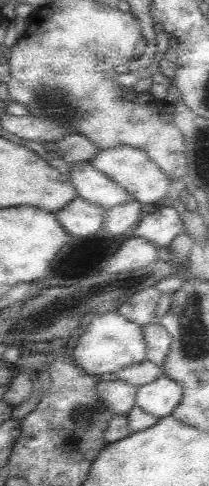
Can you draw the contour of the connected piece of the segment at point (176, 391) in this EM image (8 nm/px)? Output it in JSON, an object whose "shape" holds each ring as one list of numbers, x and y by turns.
{"shape":[[161,375,153,383,147,383,137,389,135,407,157,419,163,419,173,415,181,397,183,397,183,387,177,385,173,379]]}

